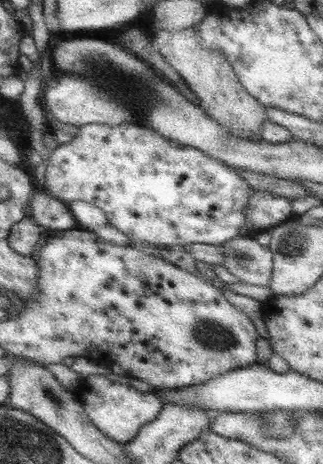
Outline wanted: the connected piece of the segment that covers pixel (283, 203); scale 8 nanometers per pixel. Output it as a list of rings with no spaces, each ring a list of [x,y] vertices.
[[[252,190],[246,216],[256,229],[269,229],[294,217],[292,201],[267,191]]]

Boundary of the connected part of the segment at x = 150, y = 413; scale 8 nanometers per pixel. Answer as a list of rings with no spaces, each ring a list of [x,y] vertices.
[[[88,375],[82,378],[80,385],[73,390],[77,400],[84,407],[88,419],[104,436],[118,442],[127,443],[138,435],[138,432],[160,414],[165,403],[154,394],[139,392],[126,384],[117,384],[102,375]]]

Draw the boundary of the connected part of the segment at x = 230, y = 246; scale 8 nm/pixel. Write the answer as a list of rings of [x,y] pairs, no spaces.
[[[234,237],[222,244],[225,252],[223,266],[229,272],[237,276],[245,284],[258,286],[270,286],[273,275],[273,252],[269,247],[264,247],[256,239],[246,237]]]

